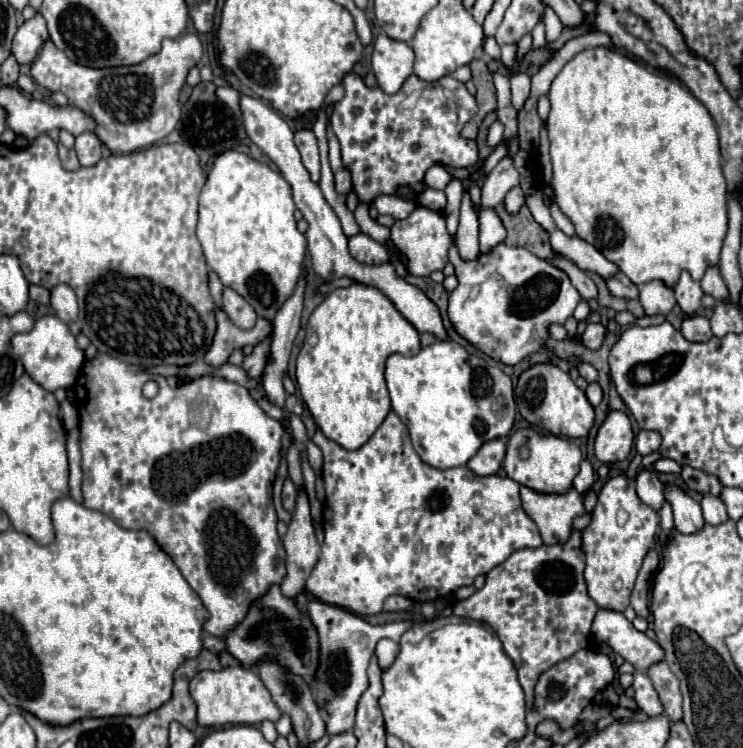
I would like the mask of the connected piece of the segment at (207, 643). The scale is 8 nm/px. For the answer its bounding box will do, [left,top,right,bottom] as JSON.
[203,636,225,654]

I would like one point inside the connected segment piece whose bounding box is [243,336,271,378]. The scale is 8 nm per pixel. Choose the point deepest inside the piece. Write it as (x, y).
(254, 363)

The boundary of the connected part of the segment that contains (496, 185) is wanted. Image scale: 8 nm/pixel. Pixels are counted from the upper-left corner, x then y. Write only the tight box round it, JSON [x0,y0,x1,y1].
[481,156,519,208]

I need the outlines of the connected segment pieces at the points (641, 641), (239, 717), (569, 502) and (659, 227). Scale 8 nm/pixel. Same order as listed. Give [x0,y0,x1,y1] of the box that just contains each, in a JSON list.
[[591,608,665,672],[189,666,281,728],[521,488,585,544],[547,46,727,288]]

